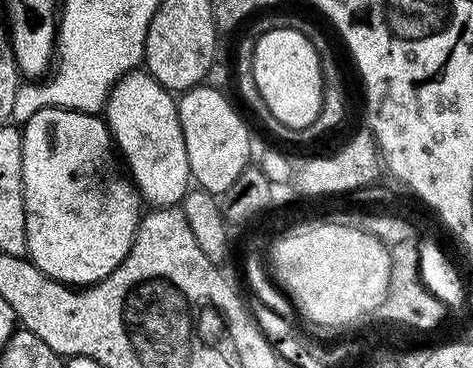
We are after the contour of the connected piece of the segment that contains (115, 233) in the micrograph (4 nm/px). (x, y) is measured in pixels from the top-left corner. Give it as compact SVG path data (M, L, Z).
M46 106L23 123L22 133L27 257L46 277L63 282L65 286L83 288L101 282L118 268L118 264L122 264L122 260L126 260L142 217L140 194L116 163L117 151L107 121L94 114L83 114L80 110Z

